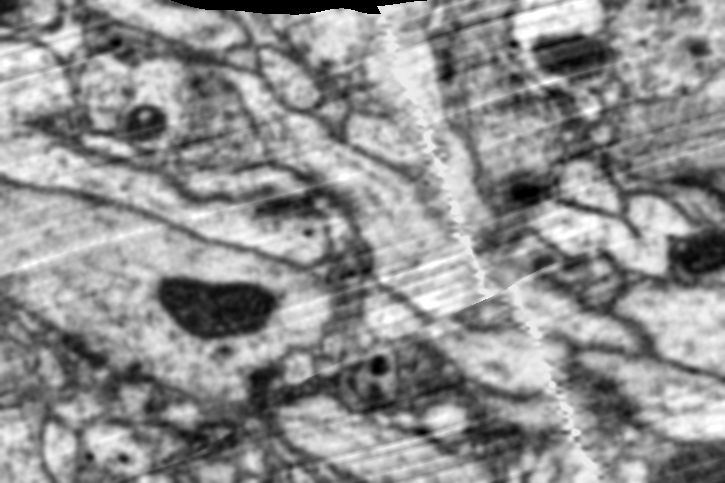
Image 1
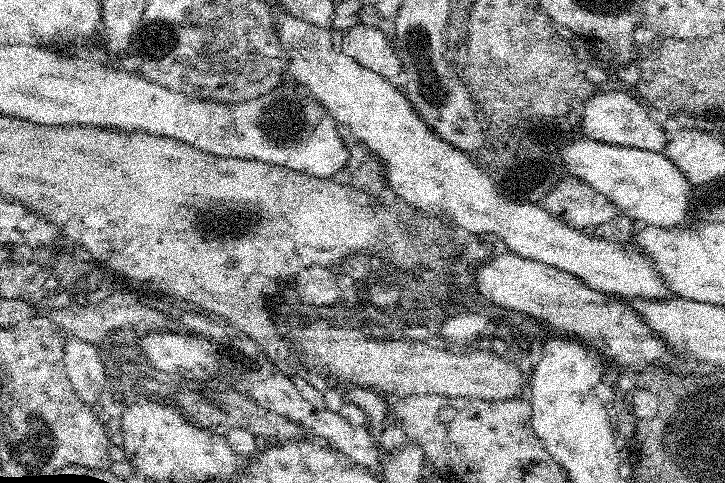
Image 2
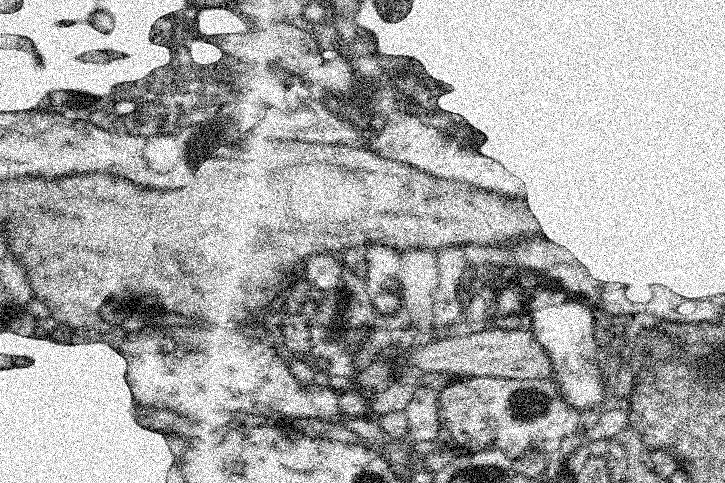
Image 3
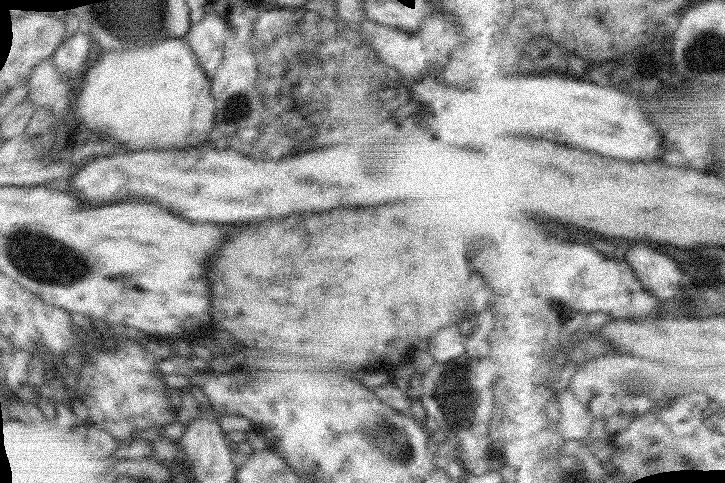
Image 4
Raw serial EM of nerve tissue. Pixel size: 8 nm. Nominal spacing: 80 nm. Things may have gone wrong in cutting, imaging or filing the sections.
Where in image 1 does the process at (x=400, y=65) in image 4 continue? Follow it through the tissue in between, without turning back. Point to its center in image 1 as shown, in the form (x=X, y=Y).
(x=289, y=79)

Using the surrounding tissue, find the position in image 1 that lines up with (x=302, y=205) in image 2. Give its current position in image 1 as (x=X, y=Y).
(x=294, y=294)

